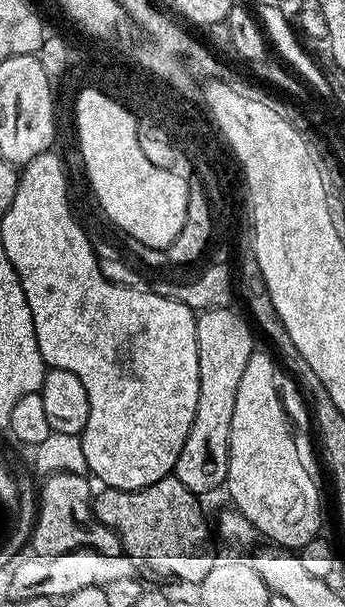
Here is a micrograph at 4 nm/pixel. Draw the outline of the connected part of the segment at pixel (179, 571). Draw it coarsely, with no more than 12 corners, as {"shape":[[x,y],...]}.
{"shape":[[175,476],[100,488],[126,556],[191,587],[217,560],[200,498]]}

